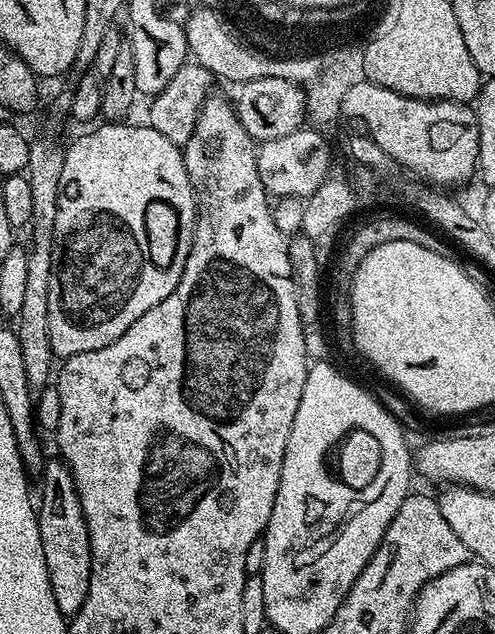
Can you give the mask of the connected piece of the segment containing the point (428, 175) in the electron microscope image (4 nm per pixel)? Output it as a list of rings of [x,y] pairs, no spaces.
[[[365,79],[356,86],[350,86],[346,92],[343,102],[343,115],[345,117],[353,116],[356,120],[368,124],[366,128],[367,135],[374,138],[374,142],[378,142],[378,146],[382,146],[382,150],[386,150],[386,154],[390,154],[390,158],[394,158],[394,162],[400,165],[401,169],[417,172],[424,180],[441,180],[444,184],[456,184],[459,180],[473,179],[476,176],[476,159],[478,158],[478,118],[476,117],[475,107],[468,104],[459,104],[457,100],[416,100],[412,96],[403,96],[394,90],[386,90],[386,86],[378,86],[370,79]]]

